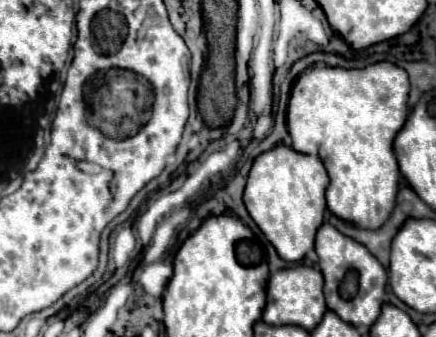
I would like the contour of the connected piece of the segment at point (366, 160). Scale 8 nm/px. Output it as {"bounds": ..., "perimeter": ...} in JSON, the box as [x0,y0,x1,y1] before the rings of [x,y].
{"bounds":[286,61,410,229],"perimeter":[[[378,61],[364,69],[344,69],[320,63],[304,73],[292,87],[286,115],[292,147],[300,153],[320,155],[330,175],[330,185],[326,189],[328,209],[340,219],[346,217],[346,221],[354,221],[354,225],[362,225],[364,229],[378,229],[390,215],[390,209],[394,209],[400,171],[392,153],[392,141],[408,117],[408,91],[410,83],[406,71],[388,61]]]}

